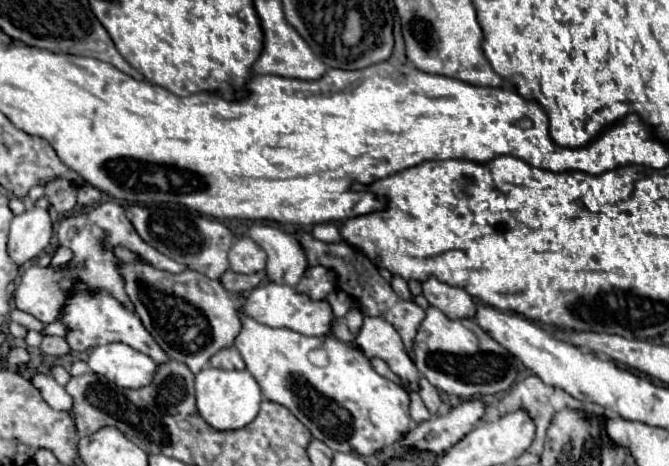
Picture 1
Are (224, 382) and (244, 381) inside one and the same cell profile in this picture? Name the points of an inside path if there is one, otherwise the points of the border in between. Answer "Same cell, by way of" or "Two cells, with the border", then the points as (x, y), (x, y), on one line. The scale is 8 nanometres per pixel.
Same cell, by way of (227, 378)

